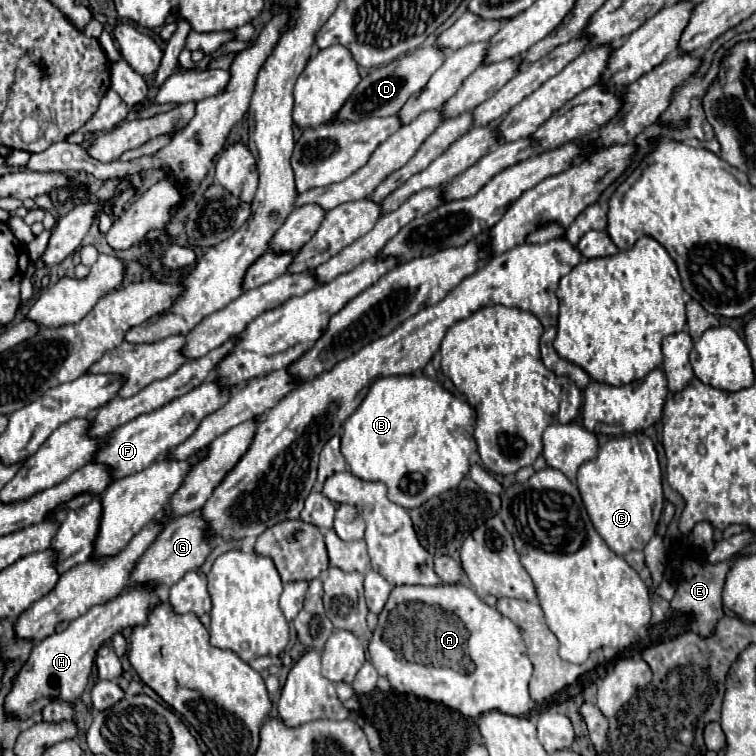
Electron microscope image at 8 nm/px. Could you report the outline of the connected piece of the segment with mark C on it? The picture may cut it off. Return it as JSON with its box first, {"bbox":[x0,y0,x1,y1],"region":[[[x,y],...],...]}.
{"bbox":[578,434,662,556],"region":[[[626,434],[608,440],[596,460],[590,460],[578,470],[578,490],[582,494],[586,512],[602,536],[618,556],[630,550],[642,550],[654,536],[652,508],[662,498],[662,474],[654,444],[644,434]]]}

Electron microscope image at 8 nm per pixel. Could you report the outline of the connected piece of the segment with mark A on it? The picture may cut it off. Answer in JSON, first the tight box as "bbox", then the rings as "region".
{"bbox":[368,584,534,718],"region":[[[464,584],[394,586],[384,610],[378,616],[368,652],[378,674],[388,678],[394,690],[442,702],[470,718],[478,718],[480,714],[492,710],[524,716],[534,706],[528,694],[532,664],[518,626],[496,608],[484,604],[478,594]]]}

